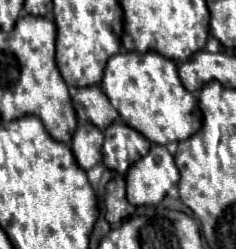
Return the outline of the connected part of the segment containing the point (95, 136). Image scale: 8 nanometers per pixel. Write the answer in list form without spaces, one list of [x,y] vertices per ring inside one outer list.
[[[92,122],[78,124],[78,130],[72,136],[70,148],[80,168],[90,170],[92,166],[102,162],[102,142],[104,142],[104,136],[96,126],[92,126]]]

